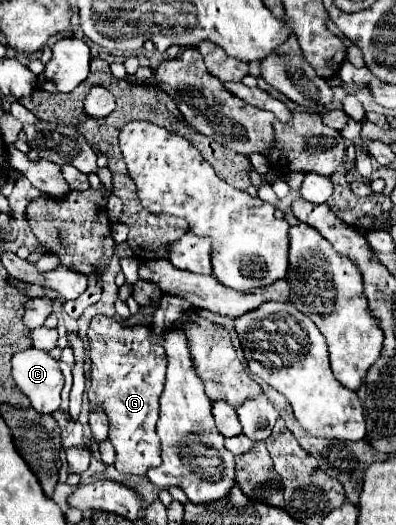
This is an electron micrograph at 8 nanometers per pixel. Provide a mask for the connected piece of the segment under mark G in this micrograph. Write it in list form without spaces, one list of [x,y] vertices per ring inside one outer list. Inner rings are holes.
[[[96,316],[90,322],[88,328],[88,340],[90,340],[90,410],[102,410],[110,424],[110,442],[116,450],[116,470],[124,474],[146,474],[148,468],[160,466],[160,440],[156,434],[156,422],[158,422],[158,398],[162,394],[164,376],[166,376],[166,360],[164,360],[164,348],[156,342],[156,338],[150,338],[148,326],[122,326],[112,318]]]

